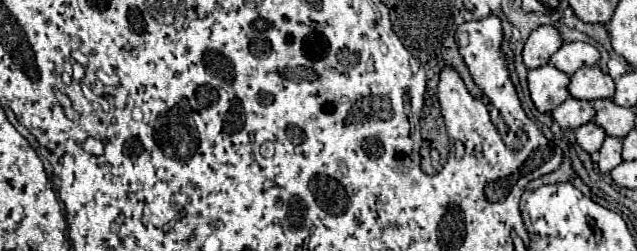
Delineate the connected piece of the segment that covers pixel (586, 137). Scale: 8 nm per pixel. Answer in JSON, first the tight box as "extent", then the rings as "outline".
{"extent":[574,121,606,155],"outline":[[[592,121],[574,129],[574,135],[576,135],[578,145],[590,155],[596,153],[602,147],[602,141],[606,139],[606,133],[602,133],[602,129],[598,129],[598,125],[594,125]]]}

